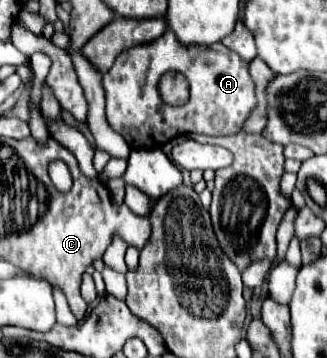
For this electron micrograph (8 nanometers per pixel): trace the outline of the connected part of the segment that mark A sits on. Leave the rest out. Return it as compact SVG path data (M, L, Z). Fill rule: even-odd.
M166 31L152 43L122 51L112 69L104 73L102 85L106 91L108 123L132 149L162 149L166 143L184 133L234 135L256 105L254 83L246 61L222 43L214 43L210 47L184 47L172 31ZM166 71L178 71L188 79L190 99L186 105L170 107L162 101L158 81Z

